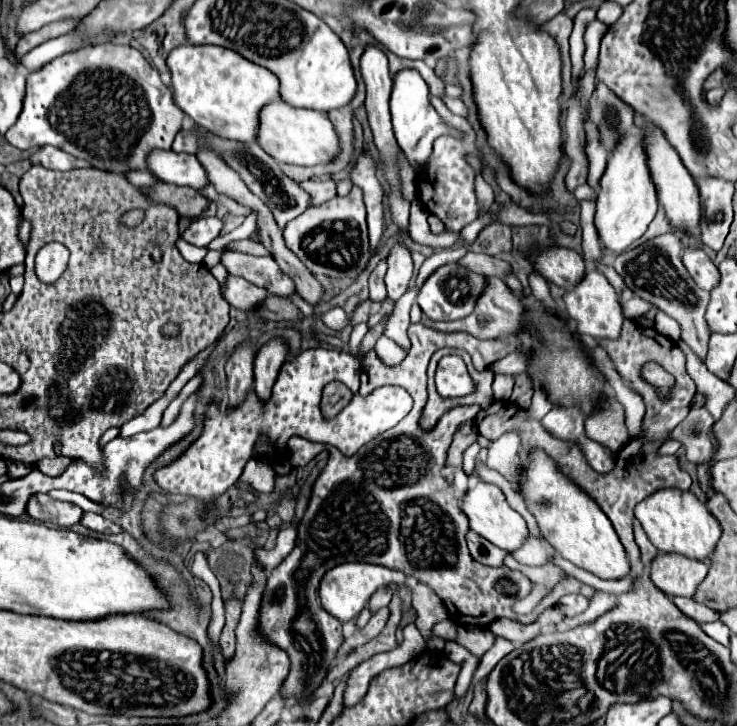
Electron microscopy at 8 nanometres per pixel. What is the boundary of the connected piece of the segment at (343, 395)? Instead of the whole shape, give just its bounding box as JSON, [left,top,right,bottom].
[320,381,352,417]

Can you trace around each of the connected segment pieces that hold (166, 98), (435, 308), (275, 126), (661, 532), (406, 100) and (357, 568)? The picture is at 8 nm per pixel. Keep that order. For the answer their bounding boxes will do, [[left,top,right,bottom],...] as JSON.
[[6,43,184,173],[418,263,484,321],[258,101,340,165],[636,489,720,561],[390,69,450,175],[320,563,406,623]]

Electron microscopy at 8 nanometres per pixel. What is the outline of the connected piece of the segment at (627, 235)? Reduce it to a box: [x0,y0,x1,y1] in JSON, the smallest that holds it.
[594,135,658,253]

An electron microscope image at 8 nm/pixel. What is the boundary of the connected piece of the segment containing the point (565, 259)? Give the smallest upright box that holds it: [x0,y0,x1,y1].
[534,247,586,289]

